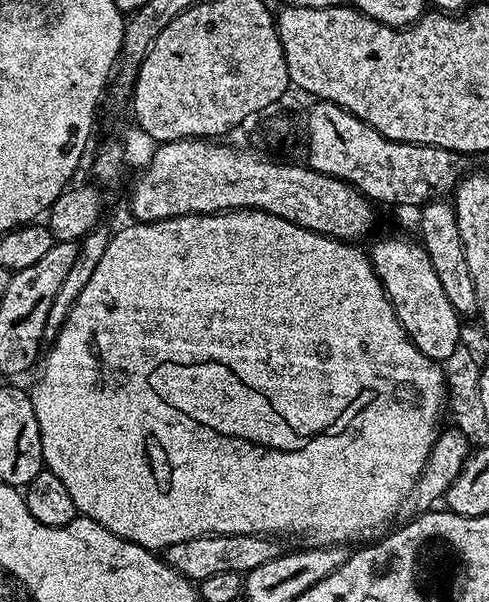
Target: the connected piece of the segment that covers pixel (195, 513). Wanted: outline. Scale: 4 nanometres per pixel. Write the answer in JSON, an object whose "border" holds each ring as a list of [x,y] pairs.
{"border":[[[249,209],[249,210],[246,210],[246,211],[222,211],[222,212],[219,212],[219,213],[217,213],[217,214],[214,214],[214,215],[194,215],[194,214],[190,214],[190,215],[179,215],[179,216],[178,216],[178,217],[170,217],[170,218],[169,218],[169,219],[158,219],[158,220],[156,220],[156,221],[154,221],[154,222],[153,222],[153,223],[142,223],[142,222],[139,222],[139,221],[132,221],[132,222],[129,222],[129,224],[130,224],[130,225],[129,225],[129,227],[124,227],[124,228],[122,228],[122,229],[121,229],[121,231],[120,231],[120,232],[118,232],[118,233],[117,233],[117,235],[116,235],[116,232],[115,232],[115,234],[113,234],[113,235],[112,235],[112,236],[111,236],[111,238],[109,238],[109,241],[108,241],[108,244],[107,244],[107,245],[106,245],[106,253],[102,253],[102,261],[98,261],[98,269],[94,269],[94,273],[93,273],[93,275],[92,275],[92,276],[90,276],[90,281],[89,281],[89,282],[88,282],[88,283],[87,283],[87,284],[86,284],[86,289],[82,289],[82,297],[78,297],[78,301],[77,301],[77,302],[76,302],[76,303],[75,303],[75,305],[73,305],[73,306],[72,306],[72,308],[71,308],[71,309],[70,309],[70,317],[69,317],[69,318],[68,318],[68,320],[67,320],[67,321],[65,321],[65,323],[64,323],[64,328],[62,328],[62,329],[61,329],[61,331],[60,331],[60,332],[59,332],[59,333],[58,333],[58,334],[57,334],[57,335],[56,335],[56,338],[55,338],[55,340],[54,340],[54,342],[53,342],[53,343],[52,343],[52,344],[51,344],[51,346],[49,346],[49,347],[52,347],[52,346],[53,346],[53,347],[52,347],[52,348],[50,348],[50,349],[49,349],[49,351],[48,351],[48,348],[47,348],[47,351],[46,351],[46,354],[45,354],[45,355],[44,355],[44,356],[43,356],[43,359],[42,359],[42,366],[41,366],[41,367],[40,367],[40,368],[39,368],[39,371],[40,371],[40,370],[41,370],[41,371],[40,371],[40,380],[38,380],[38,381],[37,381],[37,383],[36,383],[36,388],[34,388],[34,389],[33,389],[33,388],[31,388],[31,391],[30,391],[30,394],[31,394],[31,397],[32,397],[32,404],[33,404],[33,405],[34,405],[34,413],[35,413],[35,414],[36,414],[36,416],[37,416],[37,417],[38,417],[38,429],[39,429],[39,430],[40,430],[40,436],[41,436],[41,437],[42,437],[42,453],[43,453],[43,454],[44,454],[44,465],[45,465],[45,468],[47,468],[47,470],[49,470],[49,471],[52,471],[52,472],[53,472],[53,473],[54,473],[54,477],[58,477],[58,481],[62,481],[62,485],[66,485],[66,490],[68,490],[68,492],[70,492],[70,498],[71,498],[71,499],[72,499],[72,500],[73,500],[73,501],[74,501],[74,505],[75,505],[75,506],[76,506],[76,509],[77,509],[77,512],[79,512],[79,514],[80,514],[80,515],[81,515],[81,516],[83,516],[83,518],[85,518],[85,519],[93,519],[93,520],[94,520],[94,521],[98,521],[98,525],[102,525],[102,526],[103,526],[103,527],[105,527],[105,528],[106,528],[106,529],[110,529],[110,533],[114,533],[114,534],[115,534],[115,535],[117,535],[117,536],[118,536],[118,537],[122,537],[122,538],[123,538],[123,539],[125,539],[125,540],[126,540],[126,541],[134,541],[134,542],[135,542],[135,543],[137,543],[137,544],[138,544],[138,545],[142,545],[142,546],[143,546],[143,547],[146,547],[146,548],[149,548],[149,549],[163,549],[163,548],[165,548],[165,547],[169,547],[169,546],[170,546],[170,545],[174,545],[174,544],[175,544],[175,543],[177,543],[177,542],[178,542],[178,541],[190,541],[190,537],[198,537],[198,536],[199,536],[199,535],[271,535],[271,536],[273,536],[273,537],[285,537],[285,536],[284,536],[284,535],[305,535],[305,537],[306,537],[306,538],[308,538],[308,539],[309,539],[309,540],[307,540],[307,542],[308,542],[308,543],[309,543],[309,544],[311,544],[311,546],[313,546],[313,547],[334,547],[334,546],[337,546],[337,545],[360,545],[360,544],[363,544],[363,543],[364,543],[364,542],[365,542],[365,541],[368,541],[368,540],[371,540],[371,539],[372,539],[372,538],[373,538],[373,536],[372,536],[372,537],[371,537],[371,535],[372,535],[372,534],[374,534],[374,533],[375,533],[375,531],[380,531],[380,530],[381,530],[381,531],[380,531],[380,532],[383,532],[383,531],[384,531],[384,530],[385,530],[385,528],[384,528],[384,529],[383,529],[383,527],[384,527],[384,523],[388,523],[388,522],[390,522],[390,521],[391,521],[391,519],[392,519],[392,518],[393,518],[393,519],[394,519],[394,520],[395,520],[395,519],[396,519],[396,518],[397,518],[397,516],[399,516],[399,513],[400,513],[400,508],[401,508],[401,507],[403,507],[403,506],[404,506],[404,504],[405,504],[405,502],[406,502],[406,497],[407,497],[407,496],[408,496],[408,494],[409,494],[409,493],[410,493],[410,489],[414,489],[414,485],[415,485],[415,484],[416,484],[416,482],[417,482],[417,481],[419,481],[419,479],[420,479],[420,474],[421,474],[421,473],[422,473],[422,471],[423,471],[423,469],[424,469],[424,466],[425,466],[425,465],[426,465],[426,461],[427,461],[427,460],[428,460],[428,454],[429,454],[429,453],[430,453],[430,449],[431,449],[431,448],[432,448],[432,445],[433,445],[433,443],[435,443],[435,441],[436,441],[436,437],[437,437],[437,434],[438,434],[438,426],[437,426],[437,427],[436,427],[436,422],[438,422],[438,421],[439,421],[439,419],[440,419],[440,402],[442,402],[442,401],[443,401],[443,403],[444,403],[444,402],[445,402],[445,399],[446,399],[446,386],[445,386],[445,377],[444,377],[444,372],[443,372],[443,370],[442,370],[442,367],[441,367],[441,364],[440,364],[440,363],[439,363],[439,362],[437,362],[437,360],[435,360],[435,359],[431,359],[431,358],[430,358],[430,357],[426,357],[426,353],[422,353],[422,352],[421,352],[421,351],[420,351],[420,350],[418,350],[418,348],[416,348],[416,346],[415,346],[415,345],[414,345],[414,344],[412,344],[412,342],[411,342],[411,341],[410,341],[410,337],[409,337],[409,336],[408,336],[408,334],[407,334],[407,333],[406,333],[406,329],[402,329],[402,325],[401,325],[401,324],[400,324],[400,322],[399,322],[399,321],[398,321],[398,317],[397,317],[397,316],[396,316],[396,314],[395,314],[395,313],[394,313],[394,309],[393,309],[393,308],[392,308],[392,303],[391,303],[391,302],[390,302],[390,301],[389,301],[389,300],[388,300],[388,294],[387,294],[387,293],[386,293],[386,292],[385,292],[385,291],[384,291],[384,286],[382,286],[382,284],[381,284],[381,283],[380,283],[380,279],[379,279],[379,278],[378,278],[378,277],[377,277],[377,275],[376,275],[376,270],[374,270],[374,268],[373,268],[373,267],[372,267],[372,260],[371,260],[371,258],[369,258],[369,256],[368,256],[368,255],[367,255],[367,254],[365,254],[365,252],[364,252],[364,255],[363,255],[363,253],[362,253],[362,252],[360,252],[360,251],[359,251],[359,249],[358,249],[358,248],[356,248],[356,247],[359,247],[359,246],[356,246],[356,245],[353,245],[353,244],[352,244],[352,243],[351,243],[351,242],[348,242],[348,241],[341,241],[341,240],[338,240],[338,239],[331,239],[331,238],[330,238],[330,236],[329,236],[329,235],[319,235],[319,234],[318,234],[318,232],[316,232],[316,231],[311,231],[311,230],[310,230],[310,229],[302,229],[302,228],[301,228],[301,227],[299,227],[299,226],[298,226],[298,225],[294,225],[294,224],[293,224],[293,223],[291,223],[291,222],[290,222],[290,221],[286,221],[286,220],[285,220],[285,219],[283,219],[283,218],[282,218],[282,217],[274,217],[274,216],[273,216],[273,215],[271,215],[271,214],[270,214],[270,213],[266,213],[266,212],[265,212],[265,211],[254,211],[254,210],[251,210],[251,209]]]}

